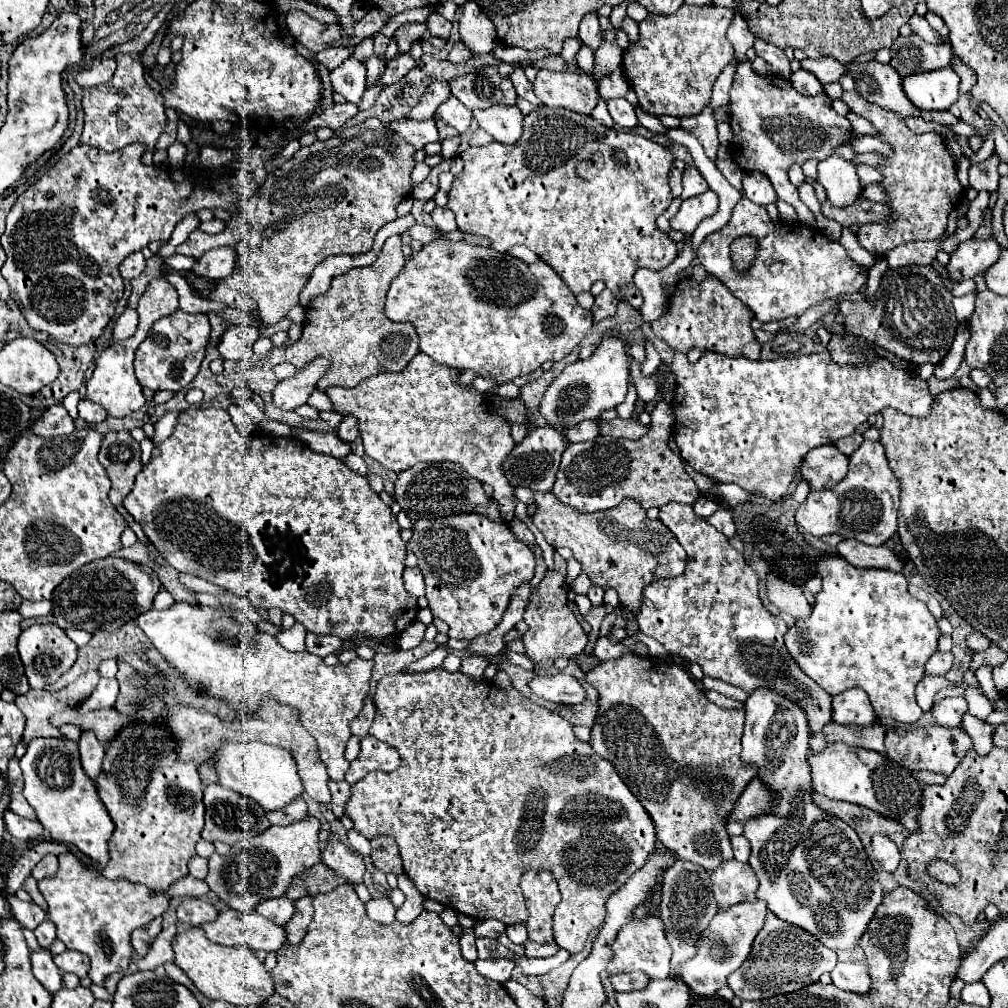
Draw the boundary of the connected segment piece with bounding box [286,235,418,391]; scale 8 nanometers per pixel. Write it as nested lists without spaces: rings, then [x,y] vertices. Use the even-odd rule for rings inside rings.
[[[392,235],[386,239],[372,265],[350,269],[348,273],[332,279],[330,289],[312,299],[306,307],[302,337],[294,345],[286,347],[286,361],[290,361],[296,369],[302,369],[318,357],[330,359],[330,369],[316,385],[320,391],[334,385],[352,389],[366,377],[402,371],[418,353],[418,335],[410,323],[394,323],[384,315],[388,283],[398,277],[402,267],[402,239],[400,235]]]

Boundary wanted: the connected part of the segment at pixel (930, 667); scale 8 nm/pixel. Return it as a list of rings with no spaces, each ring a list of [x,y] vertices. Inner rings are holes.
[[[936,651],[928,663],[926,663],[926,673],[928,675],[946,675],[954,665],[954,653],[952,651]]]

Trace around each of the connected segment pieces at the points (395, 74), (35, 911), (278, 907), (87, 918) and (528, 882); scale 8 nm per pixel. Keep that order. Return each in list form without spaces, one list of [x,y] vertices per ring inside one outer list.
[[[398,53],[394,59],[388,61],[386,71],[380,77],[380,83],[382,85],[392,85],[392,83],[400,81],[414,65],[416,65],[416,61],[410,57],[410,53]]]
[[[12,897],[10,901],[10,909],[14,913],[14,917],[26,927],[26,929],[36,929],[44,919],[46,919],[46,913],[36,905],[36,903],[26,903],[26,901],[20,901],[18,897]]]
[[[278,897],[278,899],[272,899],[272,901],[264,901],[262,905],[256,907],[256,913],[260,913],[262,917],[270,919],[272,923],[276,923],[280,927],[286,925],[292,919],[294,911],[296,911],[296,905],[288,897]]]
[[[62,853],[60,857],[60,869],[52,879],[44,879],[40,881],[40,893],[44,895],[44,899],[48,901],[48,919],[52,923],[56,923],[58,927],[58,939],[62,939],[66,943],[68,949],[80,951],[84,955],[88,955],[90,959],[90,979],[96,985],[104,985],[106,975],[116,973],[116,971],[124,971],[128,967],[130,955],[132,955],[132,943],[130,943],[130,933],[138,927],[144,927],[148,921],[156,919],[158,915],[164,915],[164,911],[168,909],[168,901],[170,897],[166,895],[154,895],[146,885],[134,885],[130,881],[110,881],[106,877],[102,877],[98,871],[86,869],[80,859],[72,853]]]
[[[528,871],[520,879],[530,917],[526,921],[530,939],[536,943],[552,943],[552,915],[560,901],[556,879],[548,871]]]

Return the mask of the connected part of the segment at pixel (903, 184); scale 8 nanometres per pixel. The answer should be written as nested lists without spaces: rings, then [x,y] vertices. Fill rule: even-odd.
[[[844,91],[842,101],[846,101],[856,115],[872,121],[882,131],[878,137],[882,141],[888,141],[894,147],[894,153],[886,157],[886,165],[878,169],[884,175],[882,185],[886,187],[890,197],[886,205],[892,209],[892,223],[860,225],[860,231],[856,233],[860,245],[872,255],[882,257],[886,251],[902,243],[928,241],[928,239],[942,237],[948,227],[950,211],[956,209],[956,203],[960,203],[964,195],[964,189],[956,179],[956,165],[952,157],[946,153],[944,141],[934,131],[924,135],[912,133],[906,127],[902,115],[886,111],[880,105],[868,103],[866,99],[858,97],[858,93]]]

